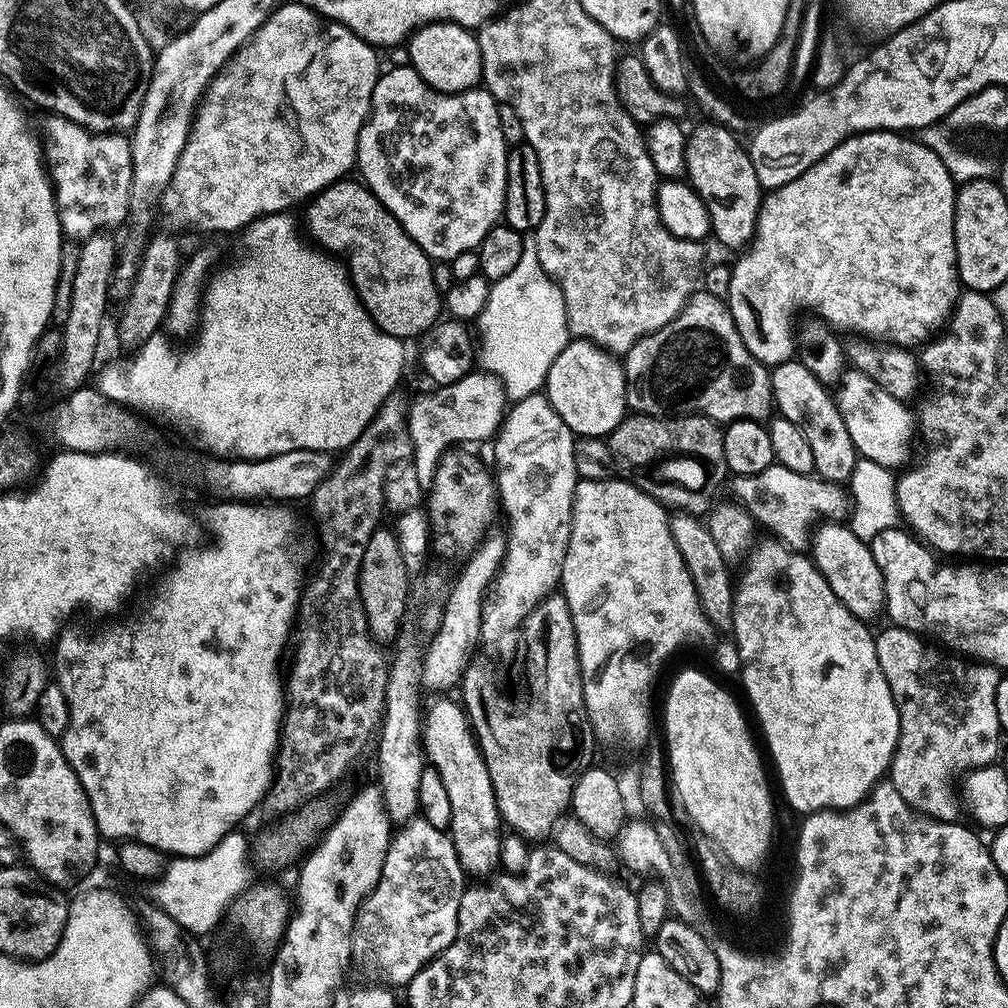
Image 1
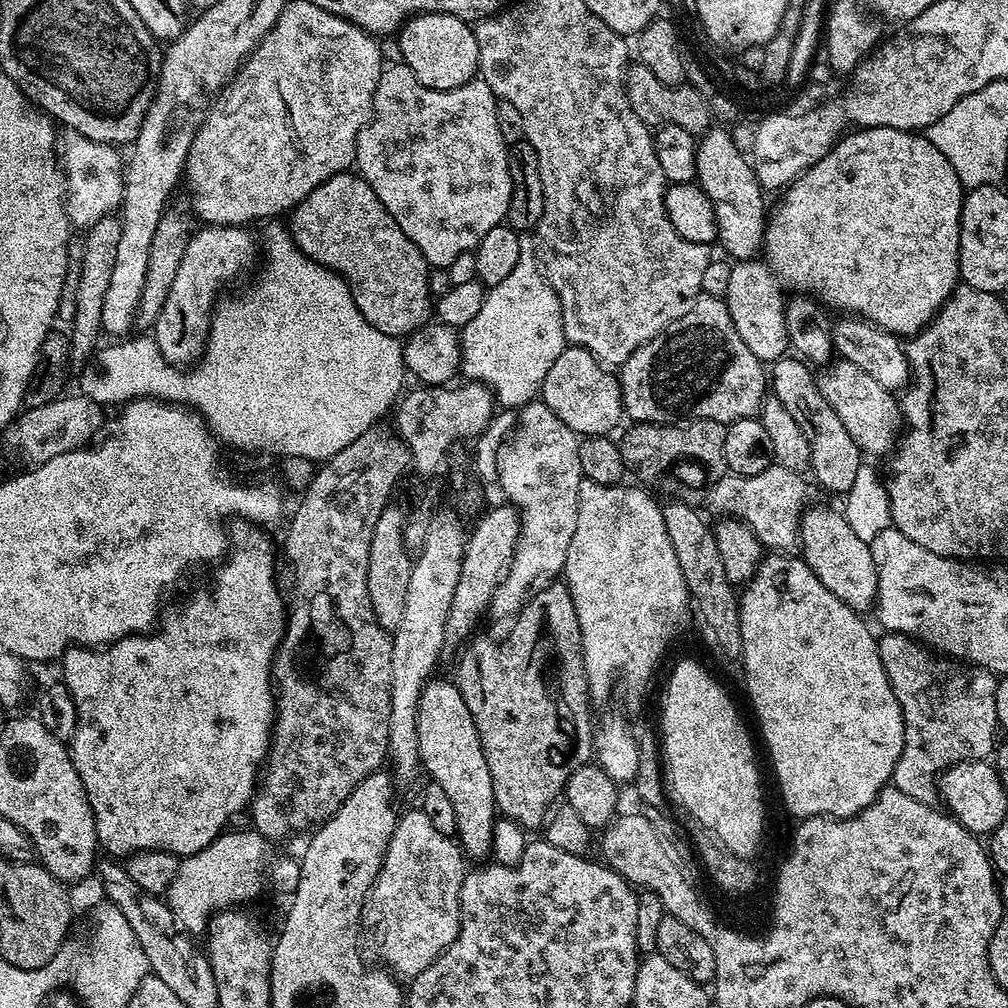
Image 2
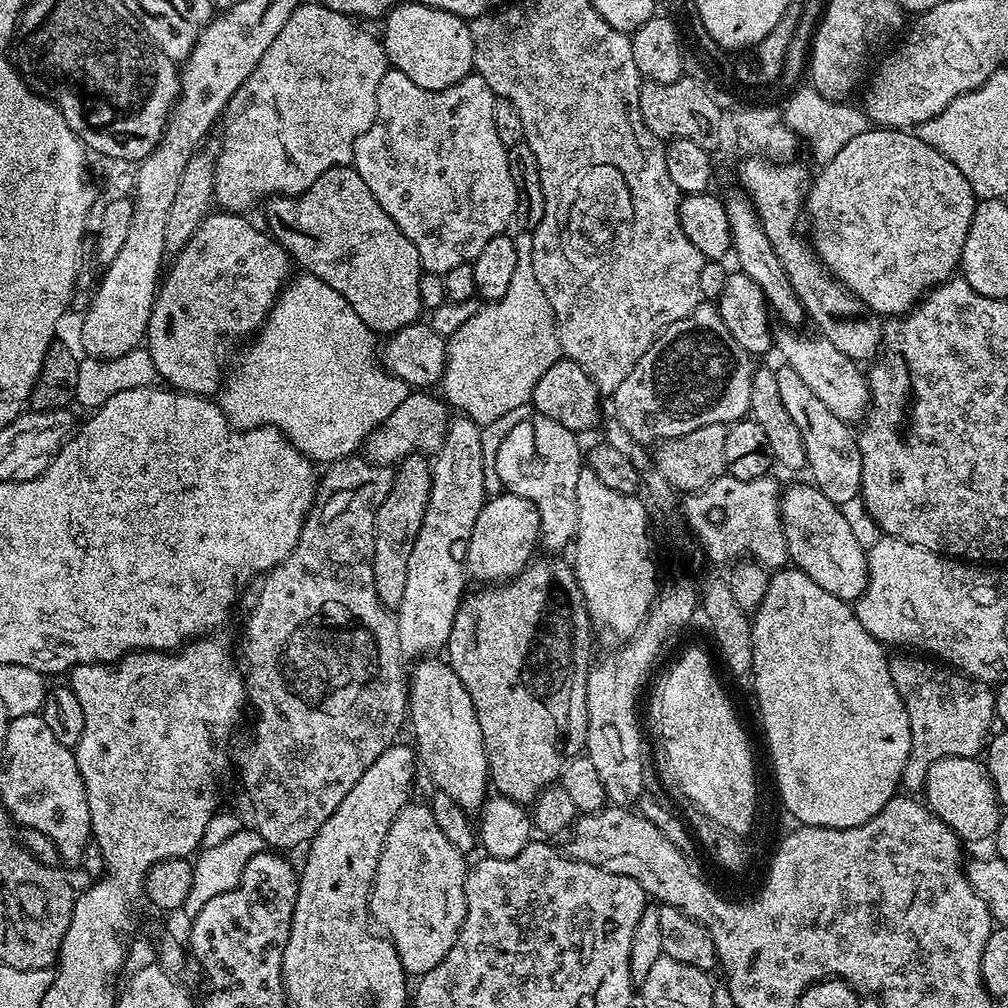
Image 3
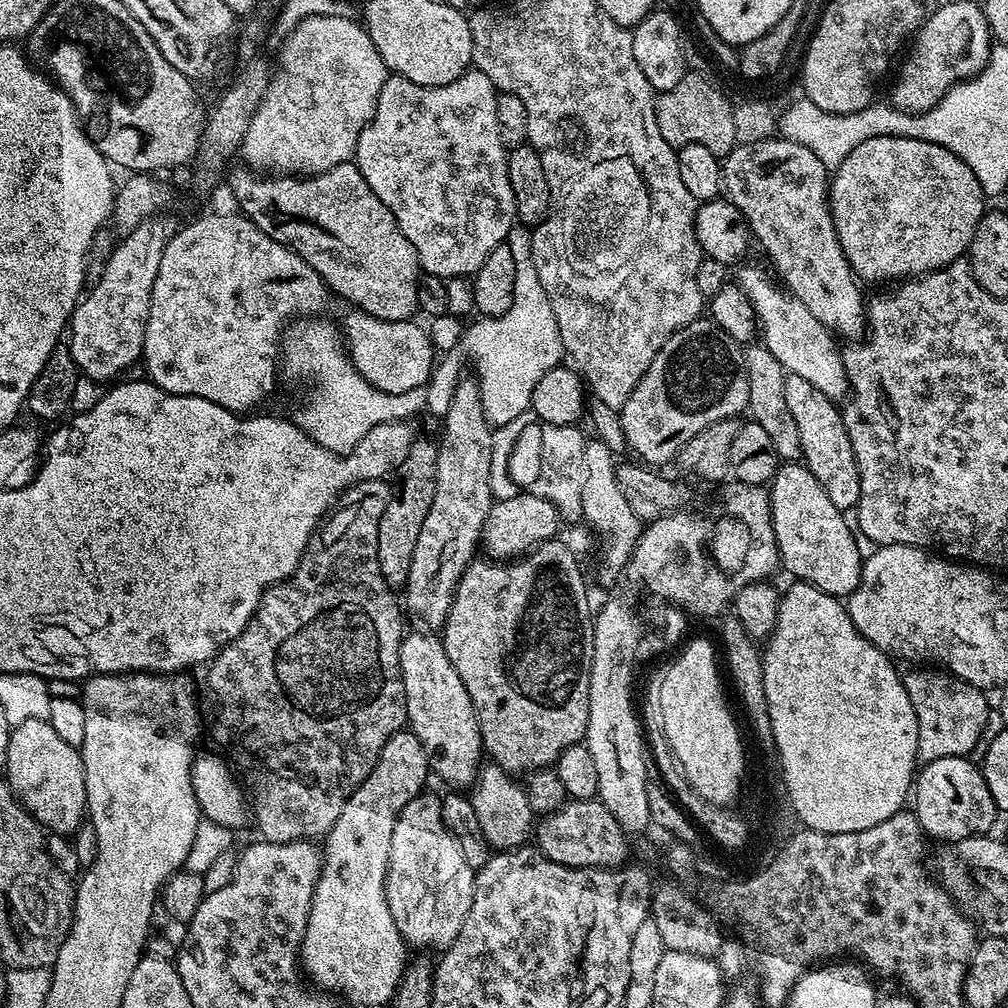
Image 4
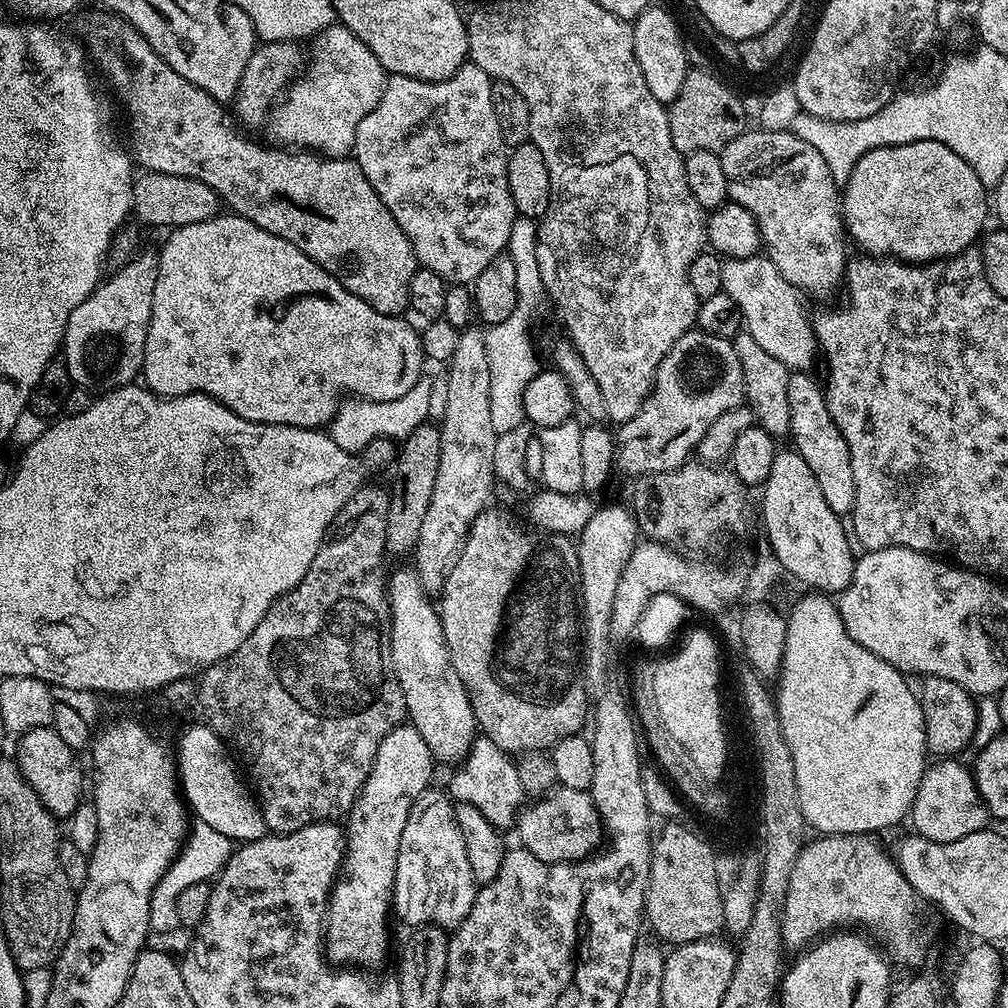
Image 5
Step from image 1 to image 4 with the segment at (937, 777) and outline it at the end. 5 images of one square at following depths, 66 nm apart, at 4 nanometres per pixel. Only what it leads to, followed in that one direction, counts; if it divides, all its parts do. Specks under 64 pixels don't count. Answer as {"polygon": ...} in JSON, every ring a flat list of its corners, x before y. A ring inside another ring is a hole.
{"polygon":[[916,666,913,672,904,672,902,679,906,686,906,694,910,694,910,702,914,706,914,714,918,718,918,750,917,757,927,762,934,758,950,758,951,756,968,756,976,748,984,727,988,724,988,700,985,689,976,688,970,682,960,680,947,670,937,670,932,666]]}

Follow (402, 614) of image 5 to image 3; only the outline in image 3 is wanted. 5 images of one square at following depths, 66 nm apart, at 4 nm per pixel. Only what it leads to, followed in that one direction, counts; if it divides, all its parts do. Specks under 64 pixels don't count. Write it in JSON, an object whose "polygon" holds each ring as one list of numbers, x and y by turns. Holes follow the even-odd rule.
{"polygon":[[424,658,416,669,411,669,408,684,408,714,410,732,416,735,414,748,419,763,428,771,439,791,450,794,462,810,479,813,490,792,486,746,482,742,482,726,474,714,474,702,466,694,466,686,443,659]]}

